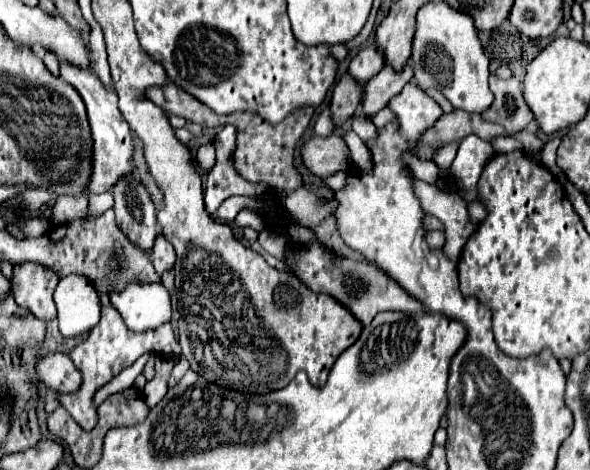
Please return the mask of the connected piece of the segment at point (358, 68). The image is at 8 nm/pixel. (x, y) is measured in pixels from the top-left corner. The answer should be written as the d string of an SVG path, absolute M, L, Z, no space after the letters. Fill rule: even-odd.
M368 46L352 58L348 74L352 74L352 78L356 78L358 82L366 84L382 68L384 68L384 56L374 46Z

